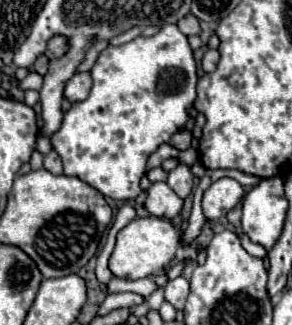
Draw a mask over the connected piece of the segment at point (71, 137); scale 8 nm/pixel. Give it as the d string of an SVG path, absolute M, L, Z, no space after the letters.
M166 24L150 38L138 36L124 46L104 48L90 74L94 86L88 98L72 104L72 108L64 114L60 130L50 138L50 142L62 158L66 176L80 178L106 198L132 200L140 194L138 182L146 174L148 156L188 122L188 108L194 104L198 82L192 48L186 36L178 32L176 24Z

